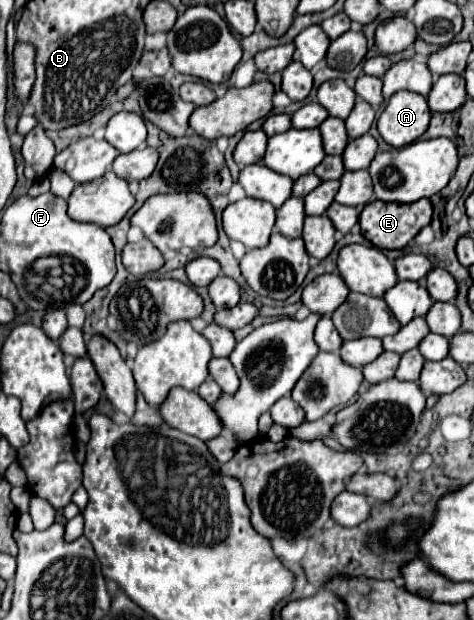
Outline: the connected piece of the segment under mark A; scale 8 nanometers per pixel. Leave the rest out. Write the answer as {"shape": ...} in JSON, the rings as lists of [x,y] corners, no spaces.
{"shape":[[[403,91],[387,101],[377,121],[377,129],[391,147],[405,147],[427,131],[429,119],[431,109],[427,107],[427,99],[419,93]]]}

